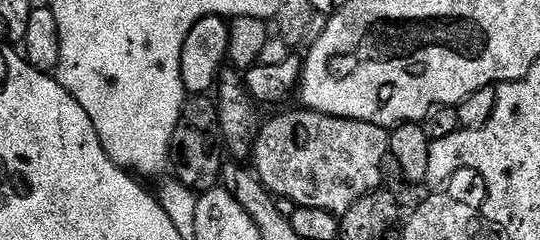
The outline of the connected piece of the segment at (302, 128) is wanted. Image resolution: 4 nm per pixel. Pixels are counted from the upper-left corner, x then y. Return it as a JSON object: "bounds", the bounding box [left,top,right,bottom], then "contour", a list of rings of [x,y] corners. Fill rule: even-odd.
{"bounds":[250,107,390,215],"contour":[[[296,107],[293,113],[280,113],[263,122],[254,138],[250,154],[251,168],[268,192],[276,197],[292,199],[294,206],[318,207],[322,211],[342,215],[358,199],[381,188],[382,159],[390,152],[390,133],[383,125],[366,123],[358,119],[331,117],[325,113],[313,113],[310,109]]]}

